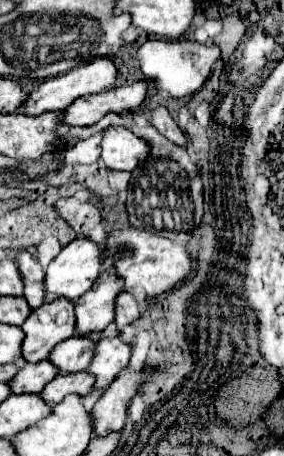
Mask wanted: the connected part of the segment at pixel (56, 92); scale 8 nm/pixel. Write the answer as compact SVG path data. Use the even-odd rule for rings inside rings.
M95 57L89 65L75 67L71 71L67 71L65 75L57 75L57 77L43 81L39 85L39 89L29 95L29 99L25 101L25 105L19 111L25 113L25 115L41 115L41 113L47 113L47 111L63 111L65 107L69 107L75 99L79 99L83 95L95 95L95 93L107 91L109 87L113 87L115 79L117 79L117 65L109 57L99 57L99 59Z

